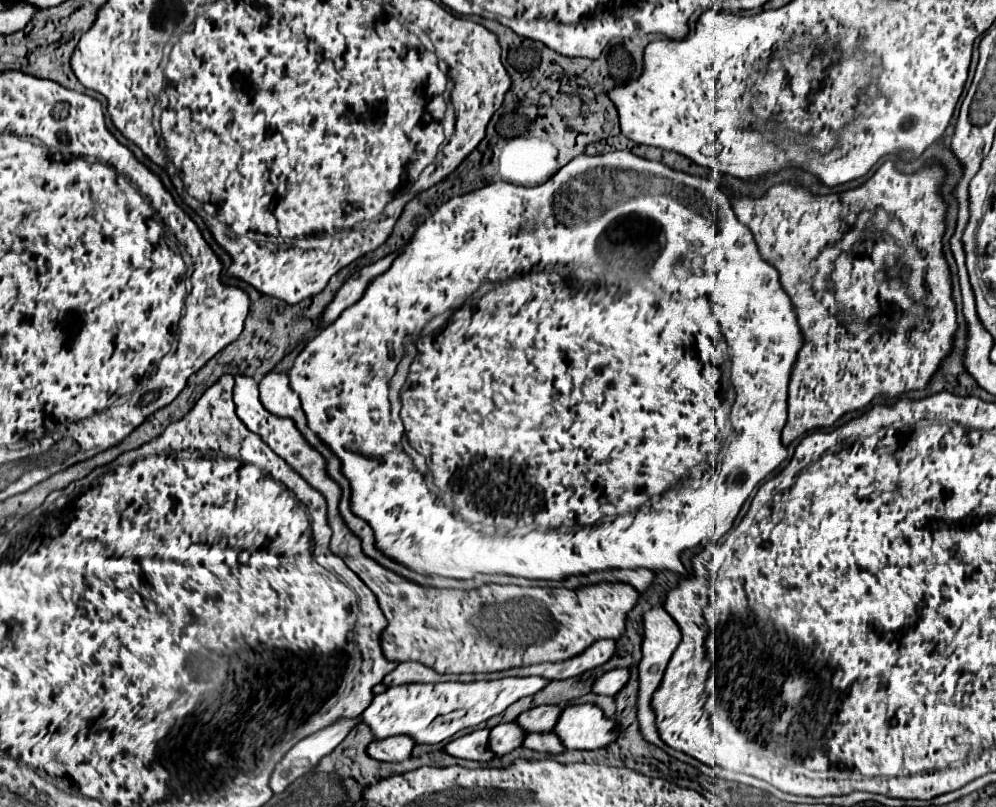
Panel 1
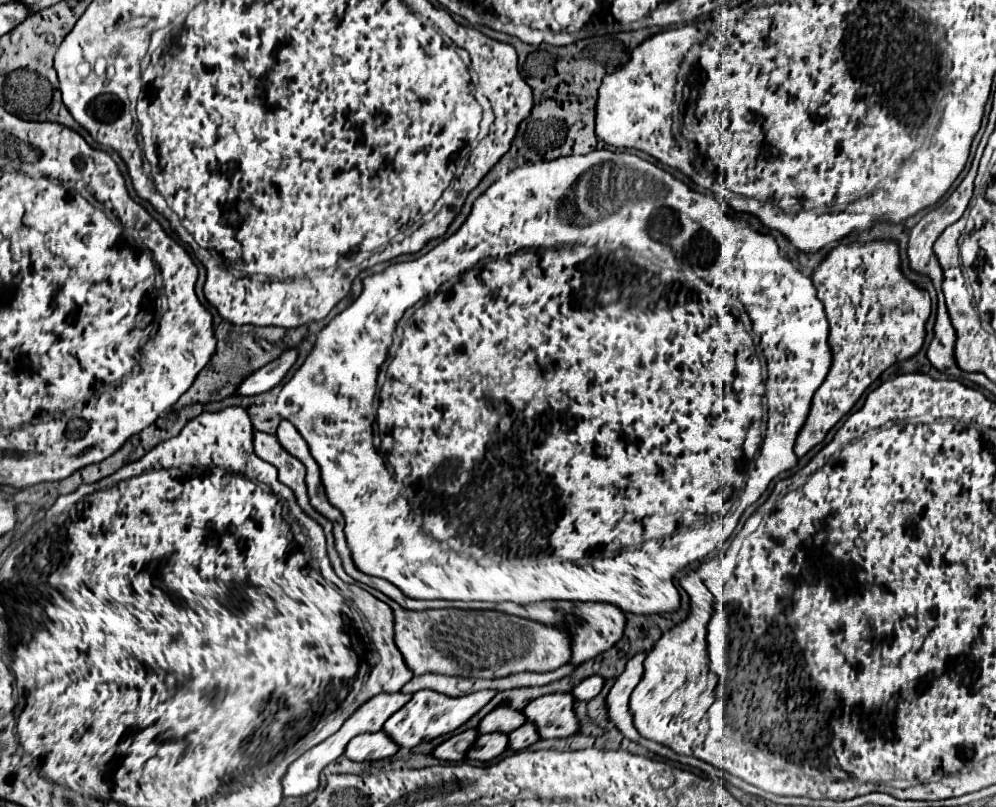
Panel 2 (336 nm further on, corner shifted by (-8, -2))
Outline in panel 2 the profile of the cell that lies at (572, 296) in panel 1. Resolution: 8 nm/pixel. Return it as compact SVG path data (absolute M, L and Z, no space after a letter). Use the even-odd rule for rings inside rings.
M592 151L580 157L570 155L548 163L534 163L514 169L506 177L494 181L488 191L474 201L472 213L464 225L436 245L430 253L408 263L394 263L386 271L366 277L360 297L318 333L314 349L302 367L290 377L290 381L284 383L276 405L280 417L290 421L300 431L312 457L320 465L322 485L326 489L328 501L344 515L344 535L352 551L354 565L362 573L390 581L412 599L492 603L512 601L518 605L540 601L598 601L616 605L624 613L656 615L672 613L680 605L678 589L672 583L674 575L688 563L706 557L710 551L724 544L733 534L745 509L761 497L768 483L798 463L794 453L796 435L808 417L812 397L826 379L830 365L832 353L828 345L828 319L824 305L816 297L812 279L804 277L788 259L780 255L772 235L752 231L742 219L728 217L722 213L720 201L688 189L682 181L674 179L670 173L650 161L630 153ZM646 245L650 245L650 249ZM444 283L448 283L448 289L440 289ZM432 293L436 295L432 297ZM444 293L448 293L448 297L444 297ZM416 303L422 305L404 325L402 343L390 357L386 381L378 395L378 405L378 367L388 357L396 323L404 311ZM742 309L748 313L754 331L760 335L760 349L766 357L766 381L762 381L760 361L754 353L752 337L740 321ZM428 317L432 317L432 321ZM318 373L324 375L322 385L312 381L312 377ZM764 395L767 401L767 429L762 439L760 423ZM374 421L380 429L380 451L376 451L372 445ZM758 449L760 457L756 465L752 461L752 471L742 475L742 463L746 463L746 459L754 459ZM384 451L386 463L404 483L404 496L401 491L403 484L398 483L384 465L384 455L380 455ZM404 497L408 497L408 500ZM438 497L444 507L440 505ZM410 513L422 525L414 525ZM452 549L464 553L466 557Z

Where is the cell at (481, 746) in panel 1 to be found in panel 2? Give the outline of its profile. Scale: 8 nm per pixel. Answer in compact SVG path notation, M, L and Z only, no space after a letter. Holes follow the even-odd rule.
M462 731L462 733L456 733L452 735L450 739L442 741L438 747L434 747L432 755L436 759L442 759L442 761L462 761L466 757L466 751L470 749L470 745L474 743L476 739L476 731Z

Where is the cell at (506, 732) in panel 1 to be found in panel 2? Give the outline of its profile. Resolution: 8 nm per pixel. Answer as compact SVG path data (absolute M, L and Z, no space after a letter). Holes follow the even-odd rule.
M504 733L478 735L472 749L468 749L466 757L484 763L484 761L490 761L490 759L498 757L506 747L508 747L508 737Z

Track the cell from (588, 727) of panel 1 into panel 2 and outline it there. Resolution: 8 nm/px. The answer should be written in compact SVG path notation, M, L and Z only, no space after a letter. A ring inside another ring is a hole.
M552 693L530 701L522 711L530 723L536 725L536 731L542 739L570 737L578 733L578 721L572 711L572 695L570 693Z

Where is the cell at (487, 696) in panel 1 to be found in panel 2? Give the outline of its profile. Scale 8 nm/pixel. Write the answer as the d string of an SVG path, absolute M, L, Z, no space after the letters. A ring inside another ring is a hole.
M418 691L416 695L412 695L412 699L398 709L382 727L384 733L388 733L388 737L392 737L392 741L396 741L396 745L400 747L416 747L418 743L422 743L426 737L436 739L444 733L452 733L454 729L458 729L462 723L466 723L474 713L478 713L492 697L496 695L496 691L476 691L472 695L462 695L462 697L448 697L436 691Z

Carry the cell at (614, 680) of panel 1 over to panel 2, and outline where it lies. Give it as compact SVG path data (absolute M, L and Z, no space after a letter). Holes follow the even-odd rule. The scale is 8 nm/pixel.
M592 675L584 681L580 681L576 685L576 689L572 689L572 695L574 695L576 701L590 701L592 697L596 697L600 693L602 685L604 685L604 679L598 677L598 675Z

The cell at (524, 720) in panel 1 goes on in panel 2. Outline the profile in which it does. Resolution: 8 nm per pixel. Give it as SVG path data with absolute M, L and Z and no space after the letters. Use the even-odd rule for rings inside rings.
M498 707L494 711L490 711L476 727L478 733L510 733L514 729L518 729L520 725L526 723L526 717L516 711L516 709L508 709L508 707Z

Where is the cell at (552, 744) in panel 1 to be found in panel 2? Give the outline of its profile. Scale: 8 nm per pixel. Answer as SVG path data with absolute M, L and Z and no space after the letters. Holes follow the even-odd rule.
M524 723L520 729L508 733L508 741L510 741L510 749L520 751L520 749L528 749L532 743L536 743L540 737L536 733L536 727L532 723Z

